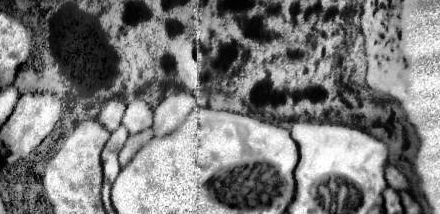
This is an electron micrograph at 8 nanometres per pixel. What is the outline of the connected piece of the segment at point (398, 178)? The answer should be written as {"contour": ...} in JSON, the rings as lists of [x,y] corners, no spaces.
{"contour":[[[389,165],[389,169],[387,169],[387,183],[389,183],[395,191],[409,191],[409,187],[411,187],[409,179],[405,177],[405,173],[403,173],[401,169],[393,167],[393,165]]]}

